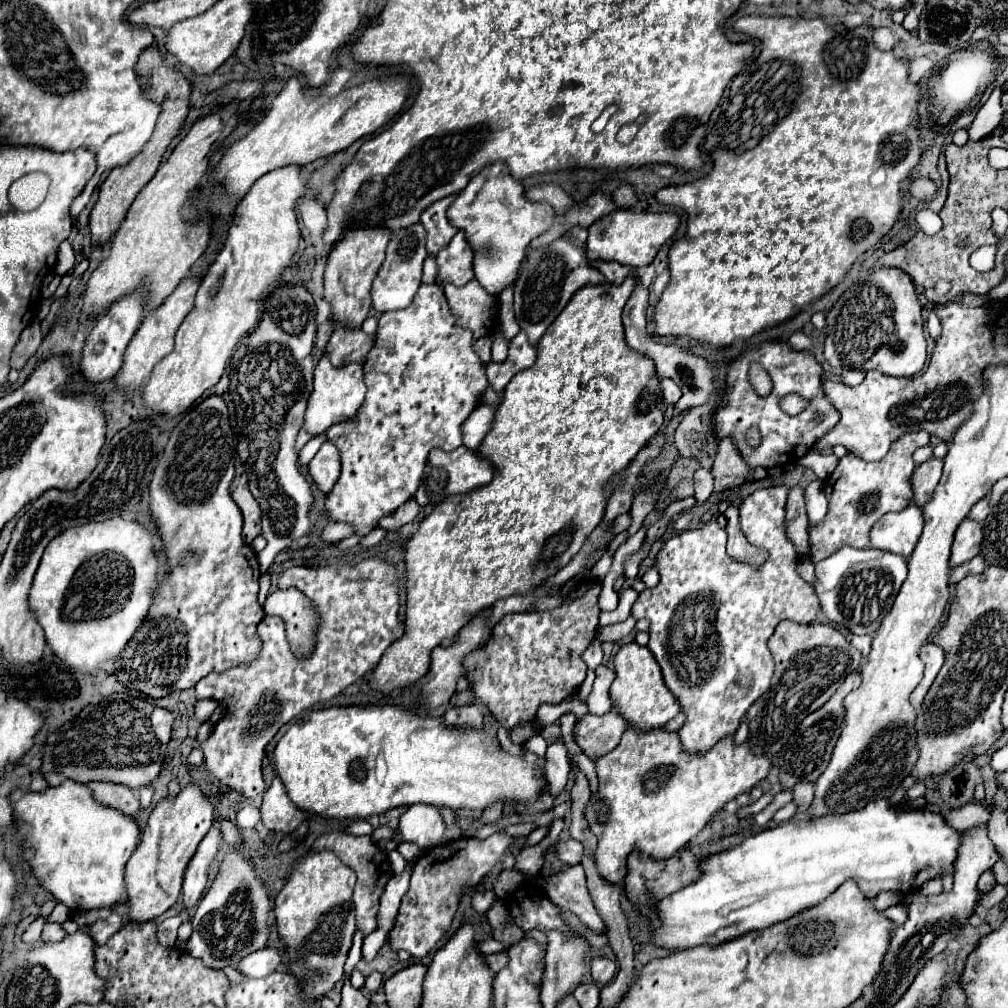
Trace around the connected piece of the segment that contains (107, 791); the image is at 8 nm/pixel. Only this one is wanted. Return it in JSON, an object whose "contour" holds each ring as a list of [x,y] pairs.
{"contour":[[[90,782],[88,784],[90,790],[94,792],[96,800],[112,806],[128,816],[134,816],[140,810],[140,800],[138,796],[132,792],[132,788],[124,786],[124,784],[110,784],[110,782]]]}

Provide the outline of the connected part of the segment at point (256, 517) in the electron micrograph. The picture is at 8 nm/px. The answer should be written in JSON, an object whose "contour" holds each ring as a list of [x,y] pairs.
{"contour":[[[240,476],[240,482],[234,488],[232,498],[234,498],[234,502],[238,504],[238,508],[240,508],[242,516],[244,516],[244,532],[242,532],[242,536],[250,544],[260,534],[260,506],[254,500],[252,492],[248,490],[246,476]]]}

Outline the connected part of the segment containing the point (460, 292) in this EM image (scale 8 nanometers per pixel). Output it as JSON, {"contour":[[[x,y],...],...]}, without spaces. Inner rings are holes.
{"contour":[[[476,280],[470,284],[464,284],[464,286],[454,286],[452,282],[444,282],[442,286],[444,286],[444,294],[446,294],[450,308],[458,316],[460,326],[470,328],[476,338],[484,336],[486,332],[488,334],[492,332],[494,324],[490,324],[490,322],[498,314],[496,296],[488,294]]]}

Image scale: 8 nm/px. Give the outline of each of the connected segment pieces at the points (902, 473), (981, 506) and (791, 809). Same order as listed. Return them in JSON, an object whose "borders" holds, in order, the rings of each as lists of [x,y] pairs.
{"borders":[[[[910,432],[898,438],[888,454],[880,462],[862,462],[860,458],[846,454],[840,458],[836,470],[826,478],[826,498],[828,498],[828,514],[824,522],[816,528],[810,528],[810,558],[818,562],[828,558],[830,554],[838,552],[842,546],[850,548],[870,548],[870,530],[872,526],[888,512],[898,512],[906,508],[914,494],[912,494],[912,472],[916,468],[912,454],[916,448],[926,446],[930,442],[930,434]]],[[[984,496],[968,514],[968,518],[974,518],[974,520],[986,520],[986,516],[990,514],[990,496]]],[[[790,802],[790,804],[786,804],[784,808],[780,808],[780,810],[776,812],[776,816],[774,816],[774,822],[782,824],[782,822],[786,822],[786,820],[794,818],[794,814],[796,814],[796,804],[794,804],[794,802]]]]}

